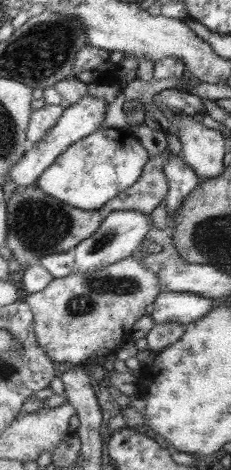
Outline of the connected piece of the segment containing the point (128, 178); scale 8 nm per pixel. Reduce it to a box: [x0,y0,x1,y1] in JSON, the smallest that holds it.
[35,127,150,211]

